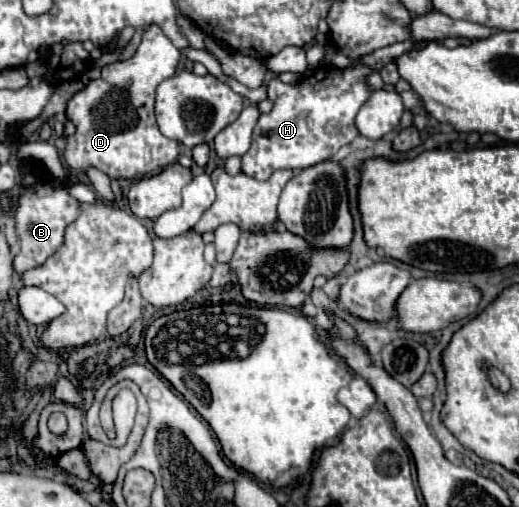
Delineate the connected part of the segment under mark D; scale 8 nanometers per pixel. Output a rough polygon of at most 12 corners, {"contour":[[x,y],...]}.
{"contour":[[153,23],[129,61],[75,93],[75,171],[159,173],[181,145],[159,131],[157,85],[179,49]]}

